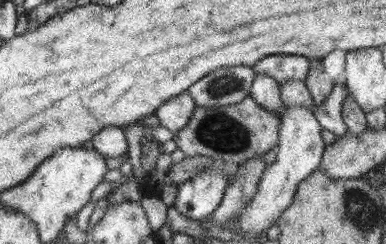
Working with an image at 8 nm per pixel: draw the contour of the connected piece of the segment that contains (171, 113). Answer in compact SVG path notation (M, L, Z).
M187 91L167 99L154 111L154 114L159 118L161 126L176 132L187 125L196 106Z

